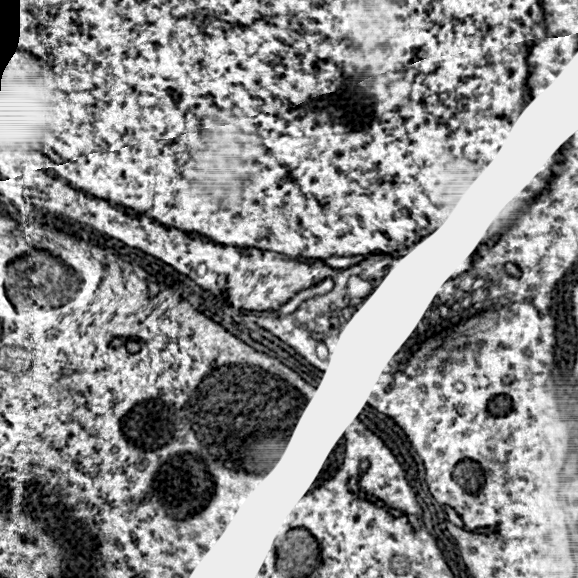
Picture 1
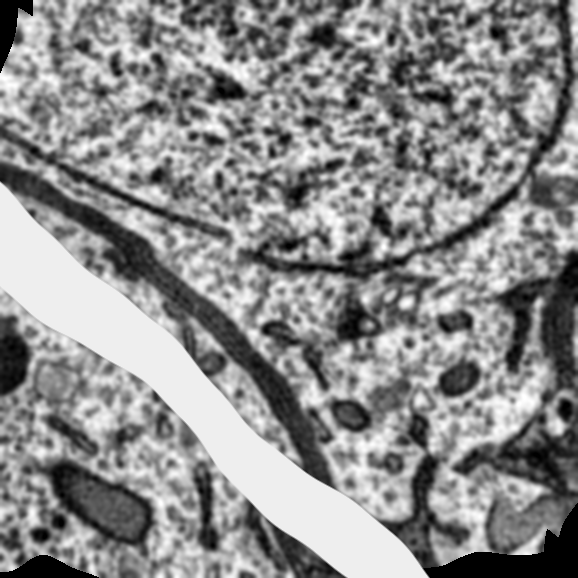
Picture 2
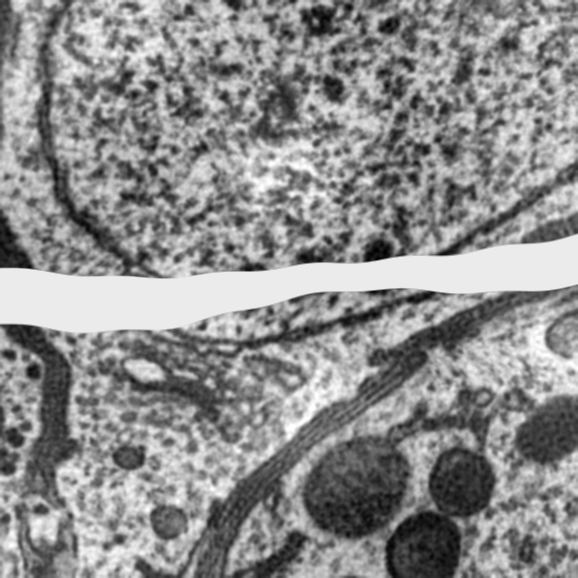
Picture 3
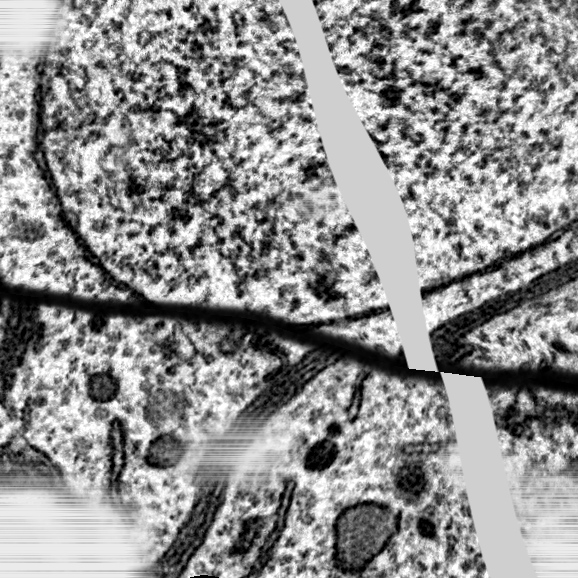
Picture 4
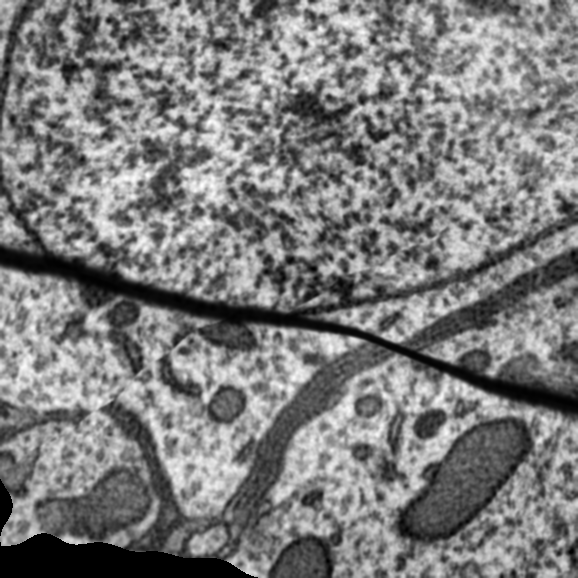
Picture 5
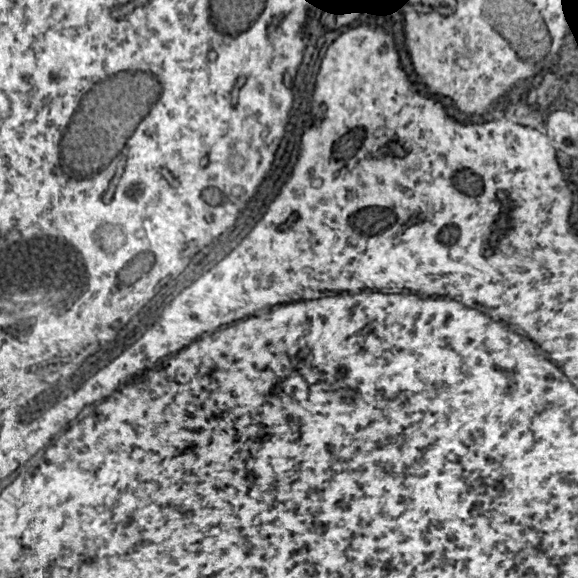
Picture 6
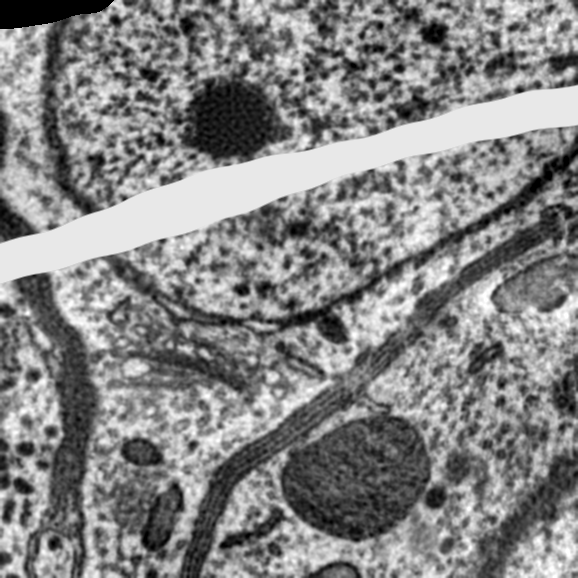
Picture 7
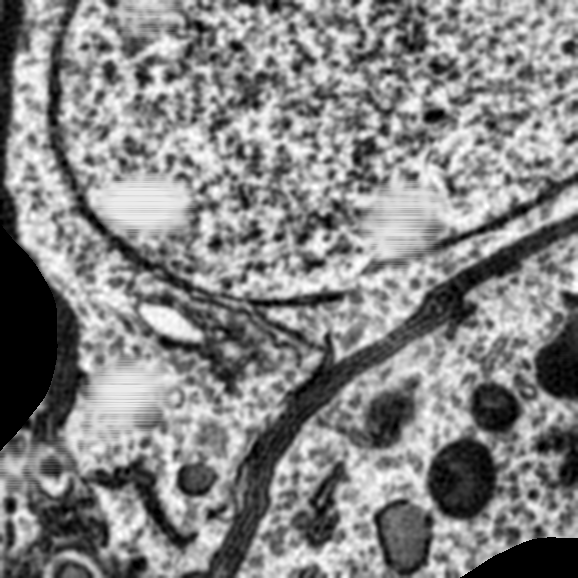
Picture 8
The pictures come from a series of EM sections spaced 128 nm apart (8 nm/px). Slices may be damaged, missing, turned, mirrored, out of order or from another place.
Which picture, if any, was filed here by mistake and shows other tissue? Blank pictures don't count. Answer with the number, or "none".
none

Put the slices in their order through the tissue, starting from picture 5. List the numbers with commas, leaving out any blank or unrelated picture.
5, 6, 2, 4, 8, 3, 1, 7

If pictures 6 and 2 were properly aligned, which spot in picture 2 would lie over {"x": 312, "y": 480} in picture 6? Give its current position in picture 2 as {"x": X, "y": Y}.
{"x": 278, "y": 93}

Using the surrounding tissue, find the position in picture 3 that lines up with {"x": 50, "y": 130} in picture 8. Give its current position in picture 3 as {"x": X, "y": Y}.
{"x": 28, "y": 133}

